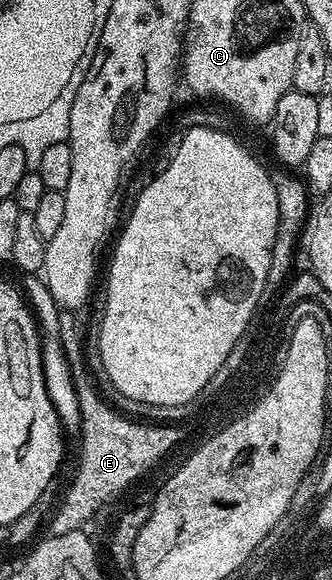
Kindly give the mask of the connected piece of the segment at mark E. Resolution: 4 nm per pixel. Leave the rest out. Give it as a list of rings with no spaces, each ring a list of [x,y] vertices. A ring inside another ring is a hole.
[[[73,312],[59,313],[59,336],[79,396],[81,459],[77,462],[77,475],[74,476],[65,499],[60,499],[61,507],[58,508],[57,515],[52,515],[53,523],[48,530],[52,536],[63,536],[67,532],[80,530],[83,519],[89,517],[94,507],[100,506],[100,502],[121,489],[121,486],[125,486],[126,482],[141,473],[141,470],[145,470],[159,453],[176,447],[181,442],[181,434],[176,430],[176,425],[150,425],[148,421],[134,420],[104,402],[86,367],[83,334],[81,330],[77,331],[77,317]]]

